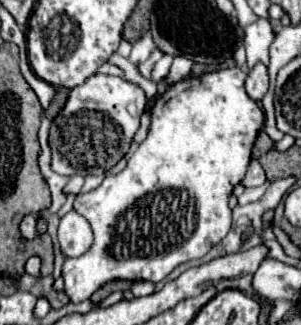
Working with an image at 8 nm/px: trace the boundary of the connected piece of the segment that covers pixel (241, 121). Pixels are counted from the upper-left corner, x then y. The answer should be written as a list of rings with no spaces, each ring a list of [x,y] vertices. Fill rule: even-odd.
[[[226,68],[226,70],[218,70],[218,72],[210,72],[204,74],[200,78],[186,78],[180,82],[174,82],[164,94],[162,98],[156,100],[156,104],[152,106],[152,124],[150,124],[150,132],[148,138],[138,146],[138,150],[134,152],[134,156],[128,160],[128,166],[116,174],[116,176],[108,176],[96,190],[88,192],[88,194],[78,194],[76,202],[74,202],[74,210],[78,214],[82,214],[94,230],[94,244],[90,246],[90,250],[78,258],[66,258],[62,274],[64,274],[64,284],[66,284],[66,294],[72,302],[82,302],[88,300],[100,286],[104,286],[106,282],[112,280],[150,280],[150,282],[160,282],[164,280],[176,266],[188,262],[188,260],[198,260],[202,258],[214,244],[218,244],[230,230],[230,222],[232,222],[232,210],[228,206],[228,198],[234,190],[234,186],[244,178],[248,162],[250,162],[250,154],[252,154],[252,146],[254,140],[264,124],[264,112],[260,110],[260,106],[246,94],[244,90],[244,80],[246,80],[246,72],[240,68]]]

